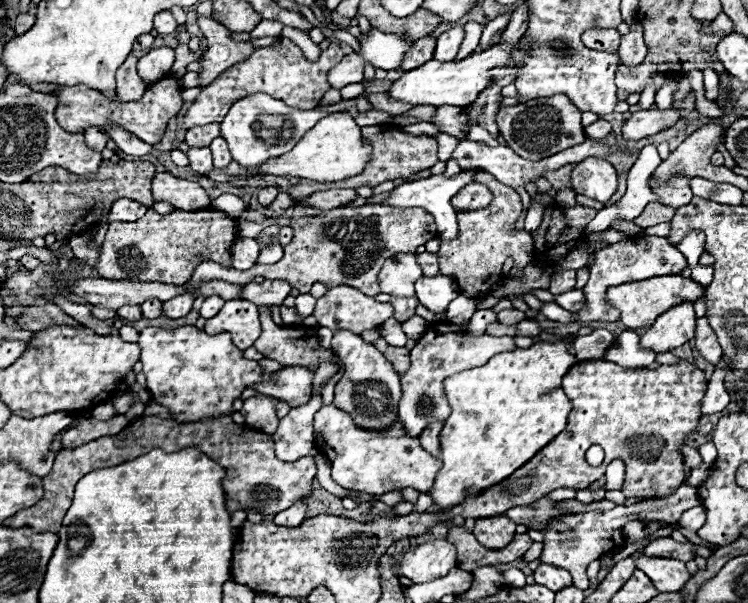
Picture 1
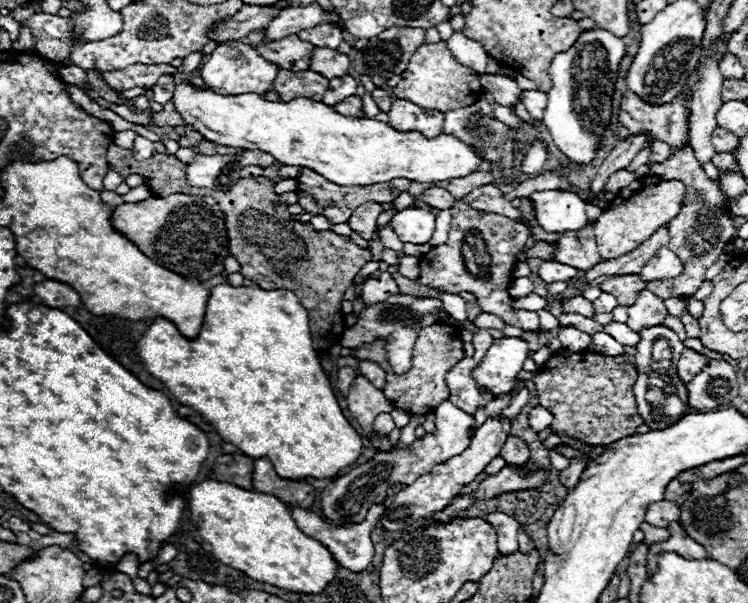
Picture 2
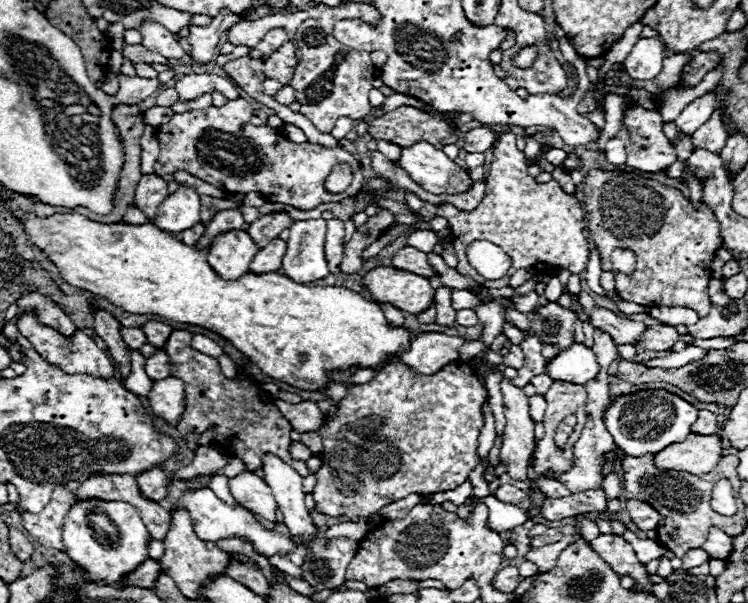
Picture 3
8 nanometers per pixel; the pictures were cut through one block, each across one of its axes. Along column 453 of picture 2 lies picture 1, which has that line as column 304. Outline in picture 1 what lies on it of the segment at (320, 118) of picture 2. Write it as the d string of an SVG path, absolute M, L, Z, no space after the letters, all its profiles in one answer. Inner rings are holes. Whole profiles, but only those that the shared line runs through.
M334 112L324 116L310 132L304 134L304 138L284 156L266 160L264 164L260 164L256 170L248 172L246 168L238 166L236 162L232 162L228 168L218 170L212 168L208 172L208 180L214 182L222 182L222 184L230 184L234 178L254 178L254 176L262 176L262 174L272 174L272 176L296 176L296 178L306 178L306 180L314 180L314 182L336 182L336 180L344 180L348 176L356 176L366 162L370 160L370 152L372 146L366 144L362 140L360 134L360 126L354 122L354 118L346 112Z

